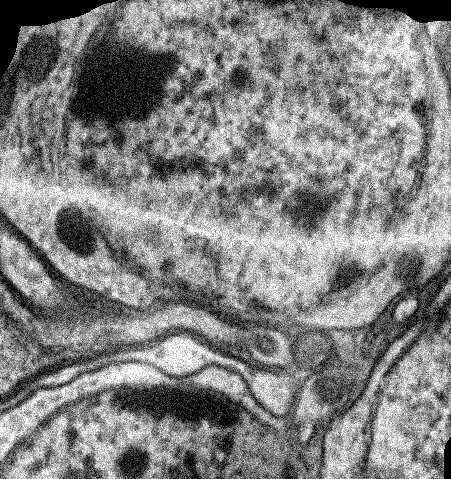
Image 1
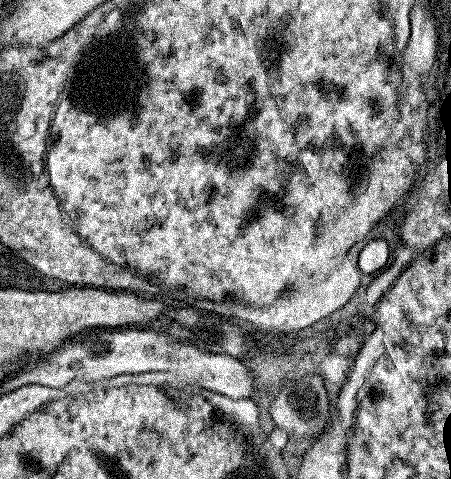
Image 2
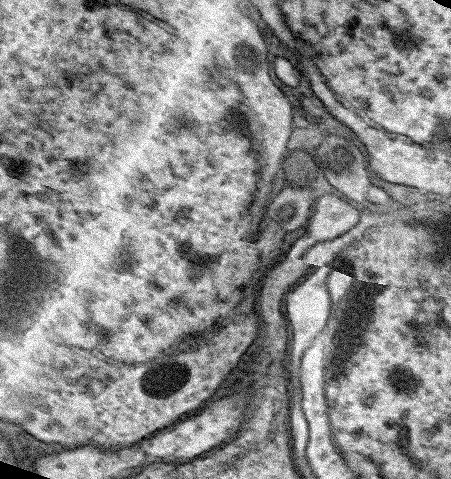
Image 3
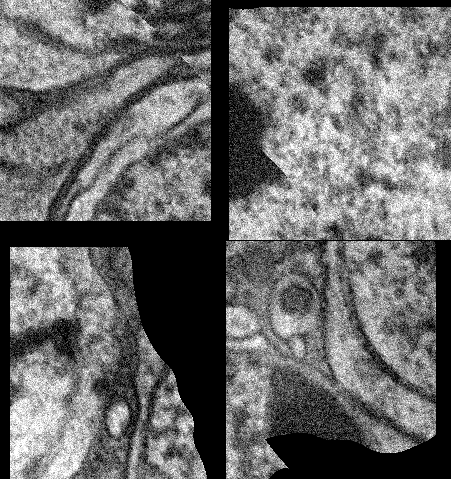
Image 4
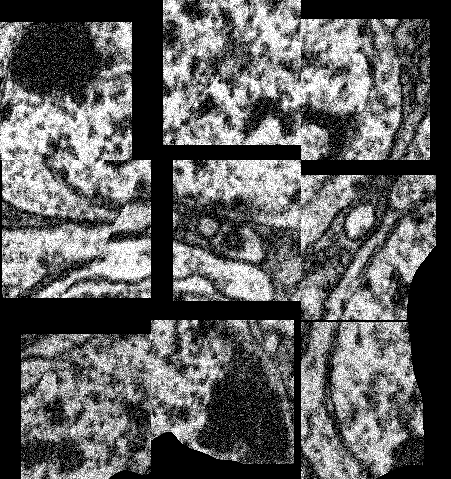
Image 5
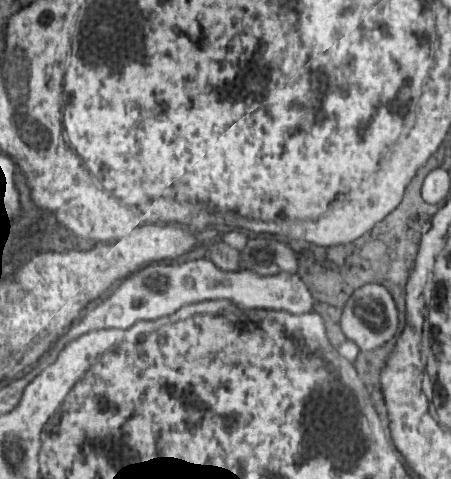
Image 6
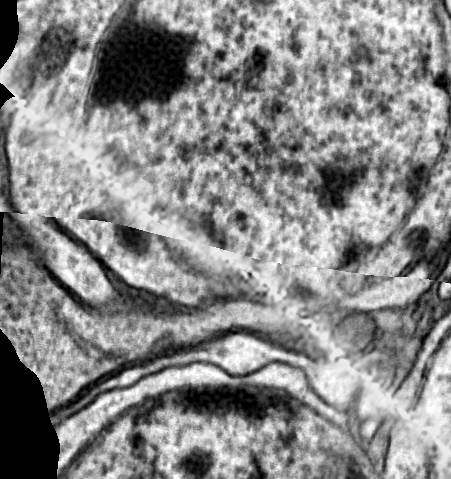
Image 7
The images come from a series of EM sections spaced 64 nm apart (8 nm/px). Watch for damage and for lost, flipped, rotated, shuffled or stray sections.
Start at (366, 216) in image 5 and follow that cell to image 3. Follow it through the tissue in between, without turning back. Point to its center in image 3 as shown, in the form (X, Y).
(290, 75)

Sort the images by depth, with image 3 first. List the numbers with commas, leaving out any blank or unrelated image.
3, 1, 7, 4, 5, 2, 6

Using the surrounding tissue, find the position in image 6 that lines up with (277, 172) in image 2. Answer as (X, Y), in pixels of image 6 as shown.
(312, 85)

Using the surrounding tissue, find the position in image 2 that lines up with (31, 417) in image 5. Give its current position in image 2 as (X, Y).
(11, 467)

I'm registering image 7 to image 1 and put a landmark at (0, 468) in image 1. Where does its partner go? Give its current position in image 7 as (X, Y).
(65, 473)

